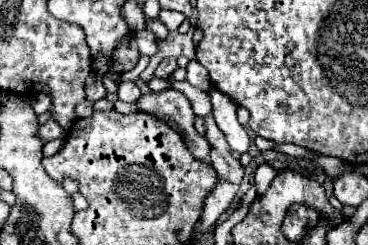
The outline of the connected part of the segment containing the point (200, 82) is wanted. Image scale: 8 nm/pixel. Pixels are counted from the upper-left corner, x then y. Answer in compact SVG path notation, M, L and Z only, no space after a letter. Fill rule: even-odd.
M196 60L189 62L186 67L186 80L197 89L208 92L211 89L211 80L208 71Z

